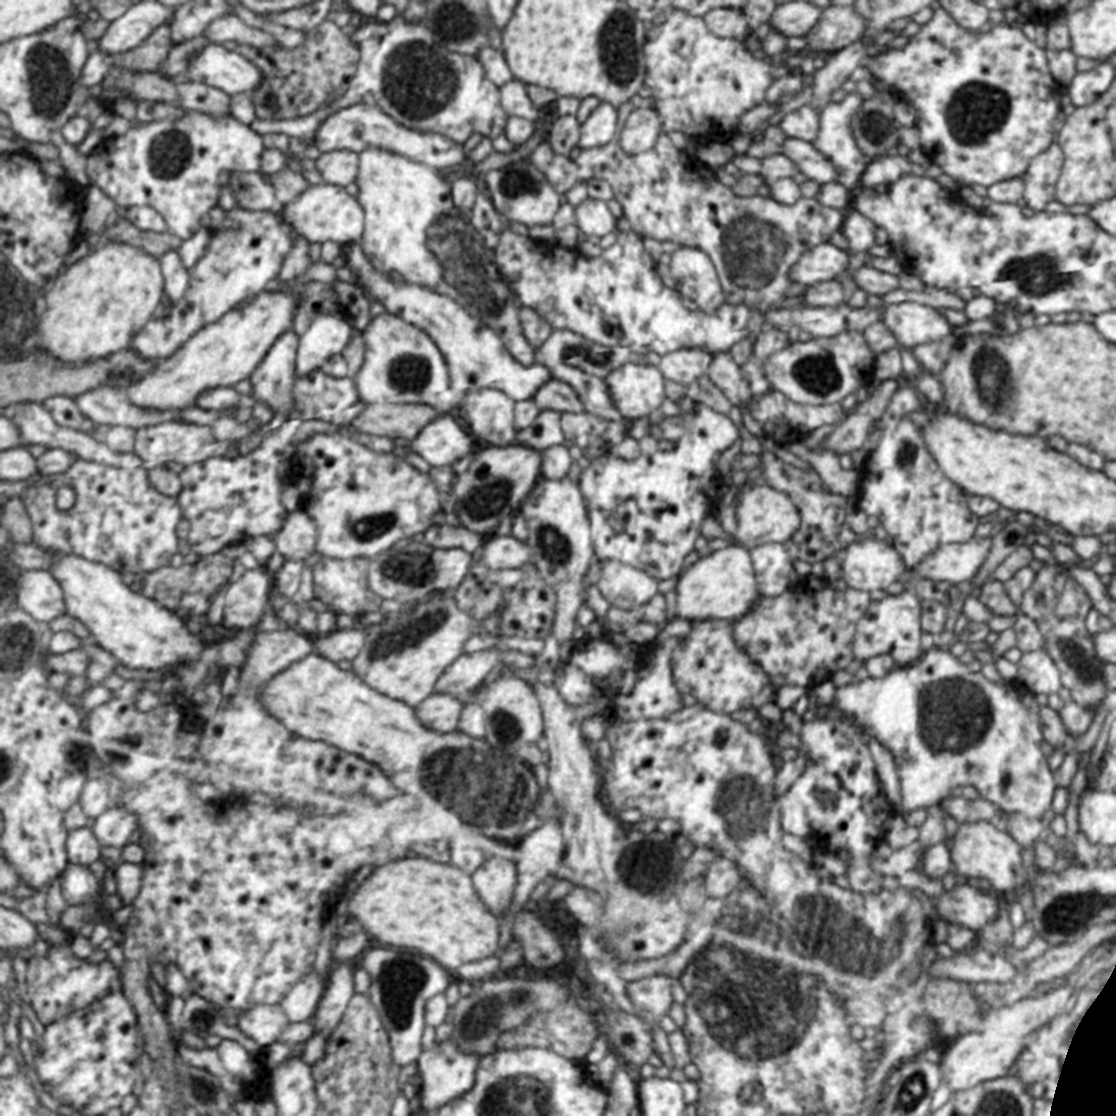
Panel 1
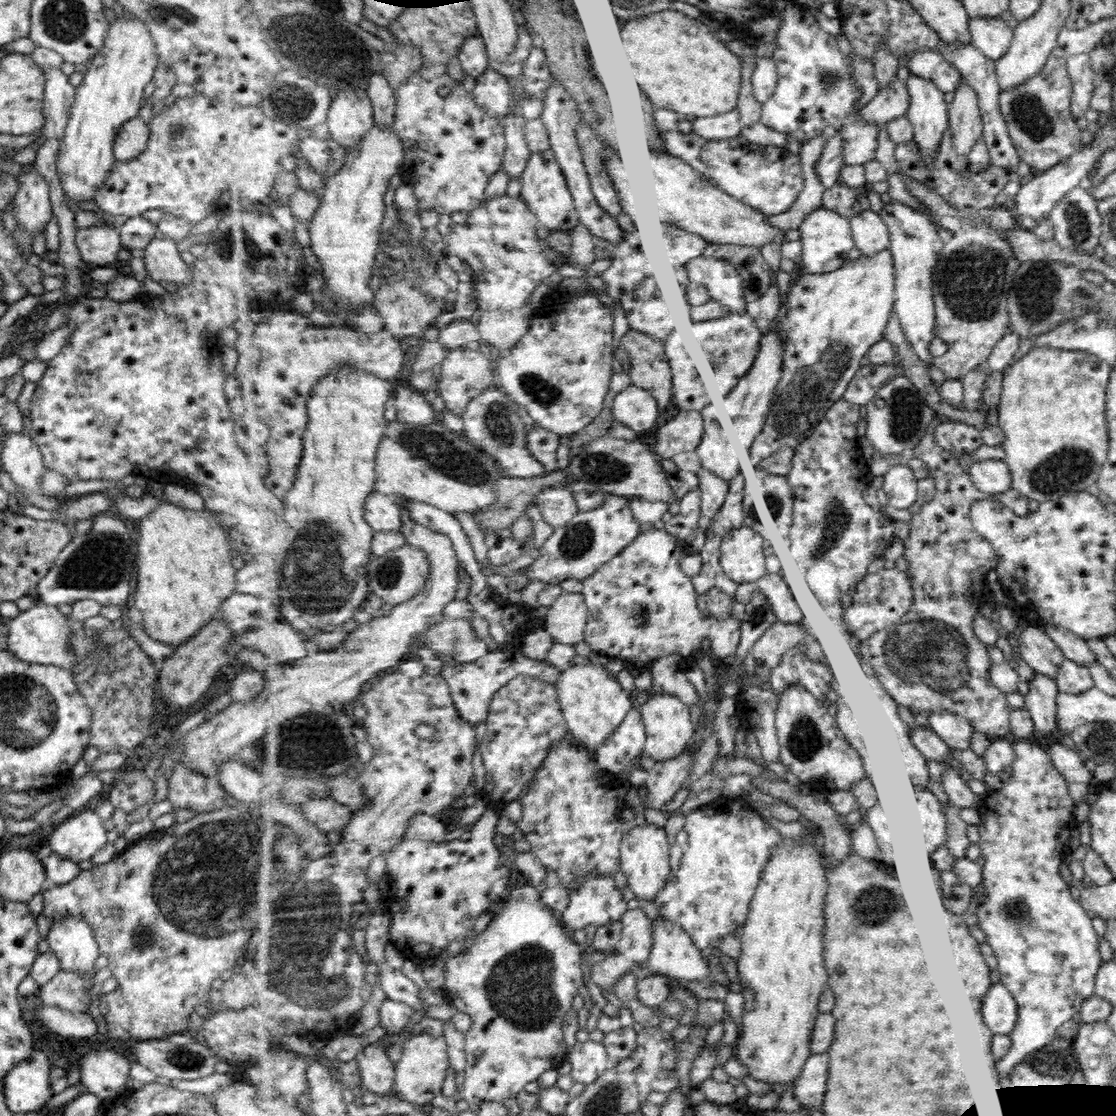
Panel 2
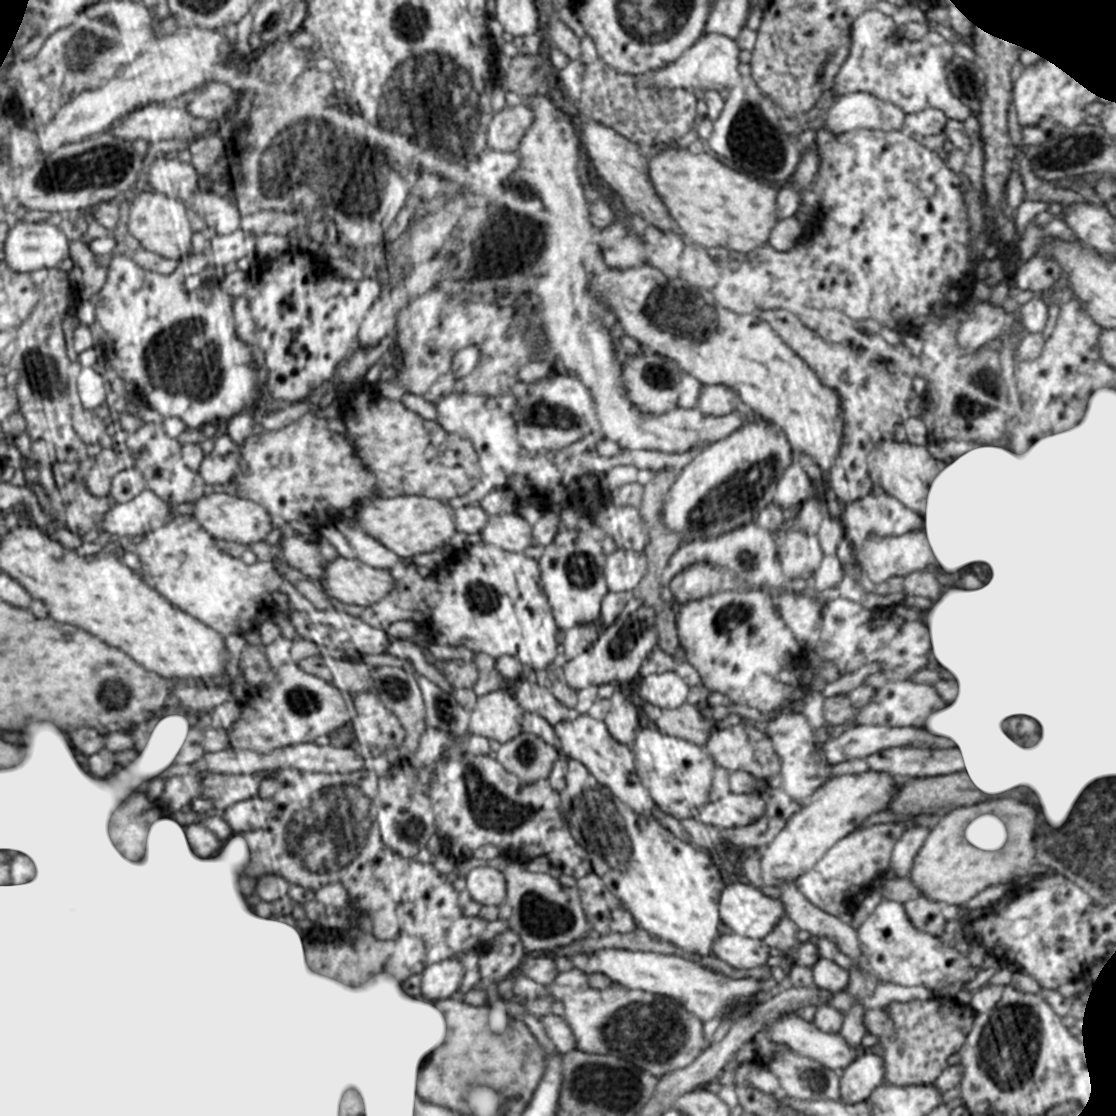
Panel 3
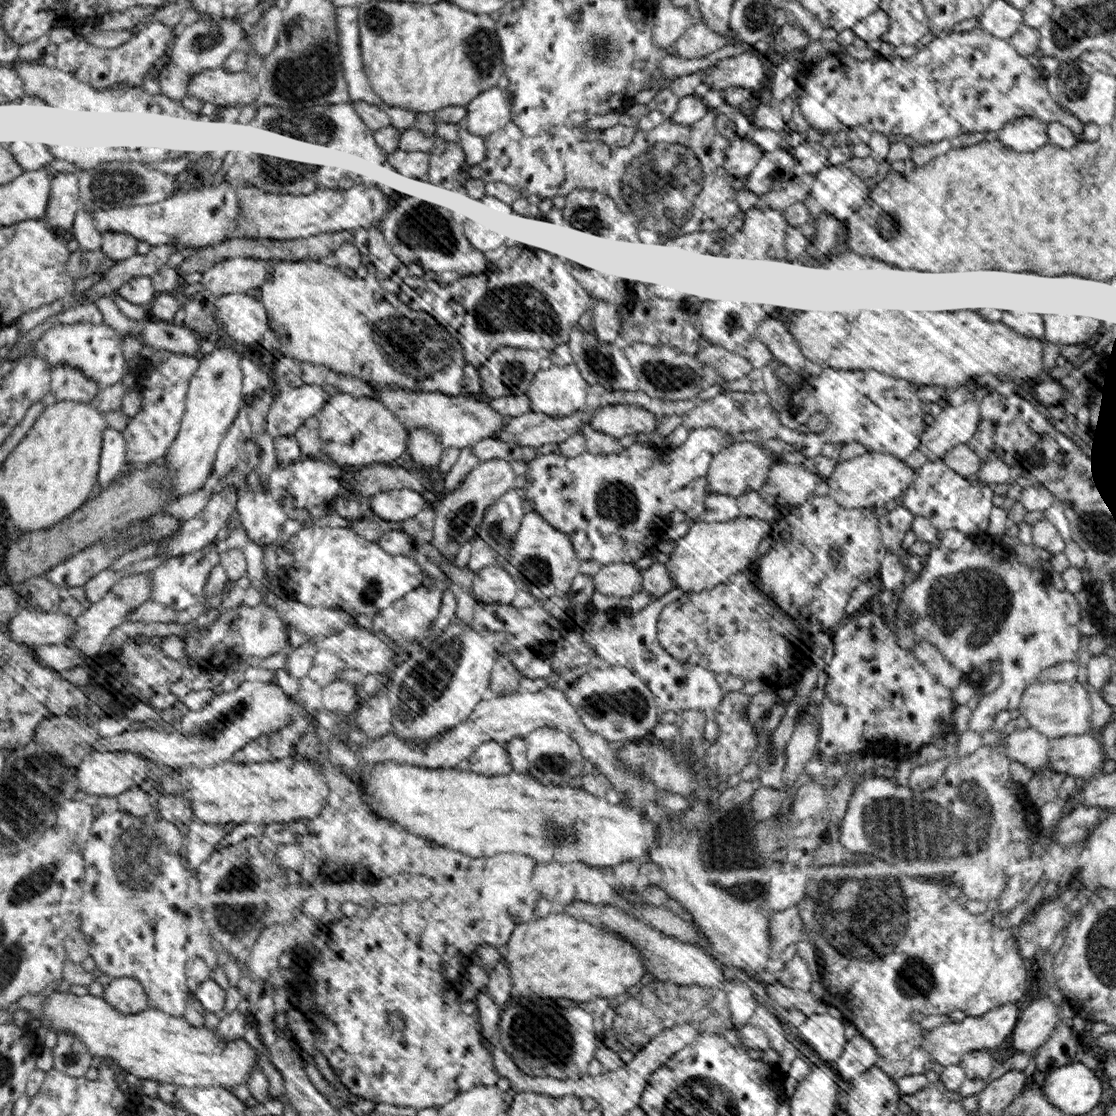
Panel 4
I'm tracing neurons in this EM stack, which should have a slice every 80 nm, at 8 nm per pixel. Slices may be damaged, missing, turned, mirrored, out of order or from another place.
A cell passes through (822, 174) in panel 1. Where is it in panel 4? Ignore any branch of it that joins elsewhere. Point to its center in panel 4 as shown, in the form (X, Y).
(748, 69)

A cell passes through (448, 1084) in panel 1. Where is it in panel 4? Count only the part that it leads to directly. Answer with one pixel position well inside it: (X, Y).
(619, 1091)

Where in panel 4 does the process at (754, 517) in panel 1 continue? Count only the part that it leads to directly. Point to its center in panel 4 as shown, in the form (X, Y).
(741, 466)

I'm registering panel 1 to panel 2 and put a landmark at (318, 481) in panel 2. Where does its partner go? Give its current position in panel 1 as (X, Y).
(389, 753)

